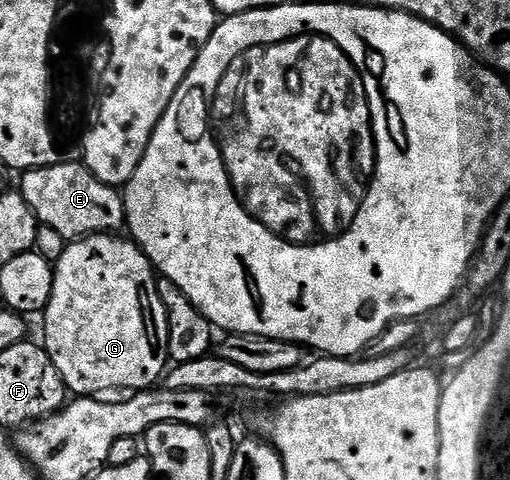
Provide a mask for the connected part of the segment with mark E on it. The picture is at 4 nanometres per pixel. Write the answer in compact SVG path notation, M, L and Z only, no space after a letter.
M59 162L43 168L32 168L21 173L20 191L24 202L33 210L43 228L56 230L68 242L83 236L114 234L126 223L126 201L115 185L100 182L90 173L85 163Z

